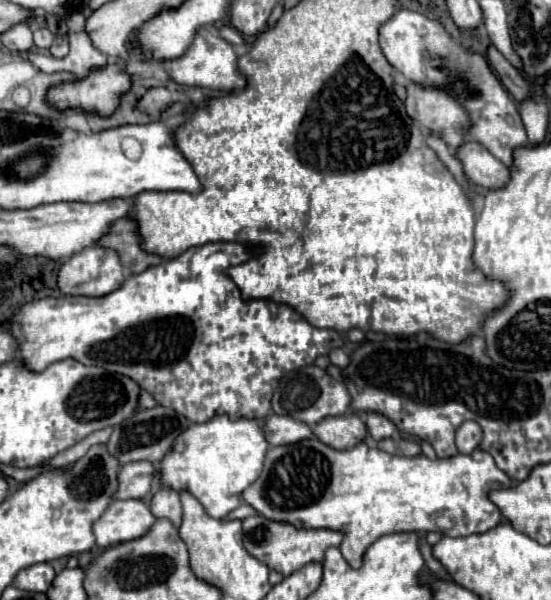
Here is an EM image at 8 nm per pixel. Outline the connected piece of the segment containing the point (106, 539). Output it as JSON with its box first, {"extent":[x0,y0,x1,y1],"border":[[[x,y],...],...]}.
{"extent":[93,499,155,547],"border":[[[127,499],[113,501],[107,511],[93,523],[95,545],[109,547],[121,541],[131,541],[147,533],[147,529],[155,523],[149,507],[143,501]]]}

